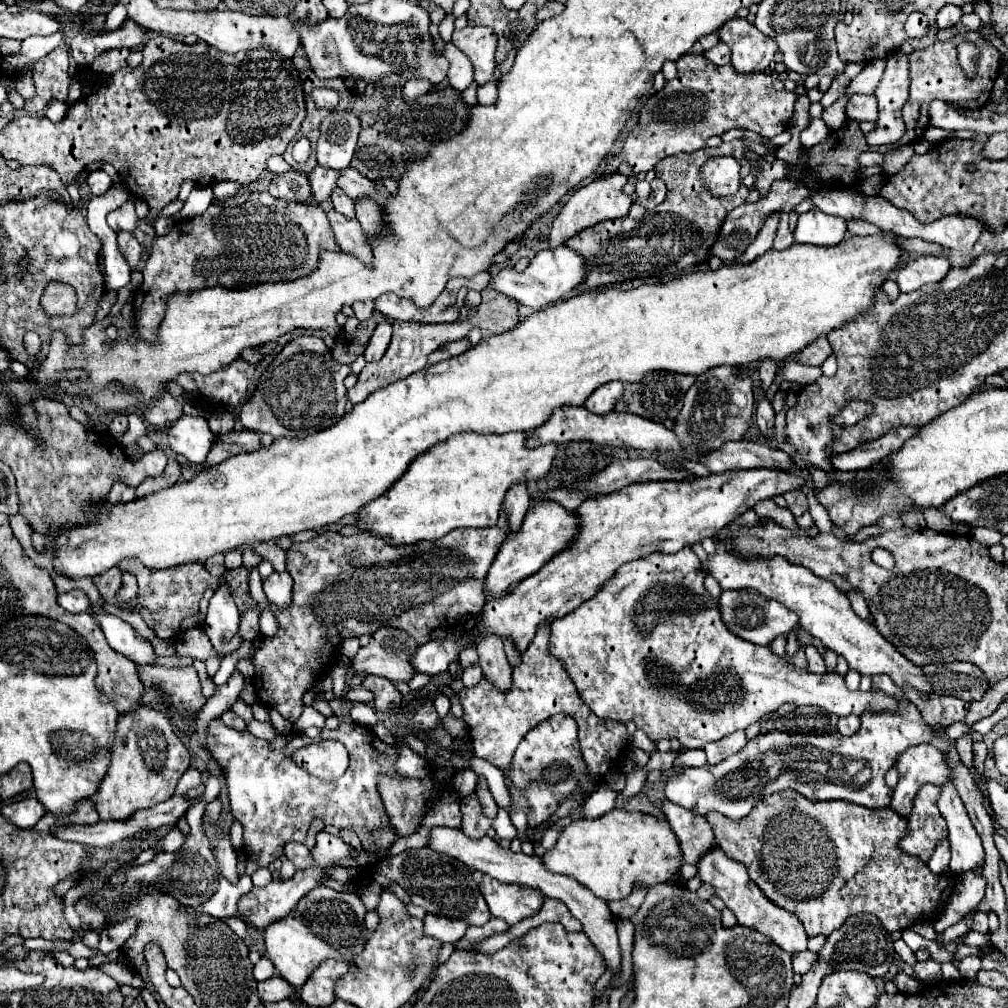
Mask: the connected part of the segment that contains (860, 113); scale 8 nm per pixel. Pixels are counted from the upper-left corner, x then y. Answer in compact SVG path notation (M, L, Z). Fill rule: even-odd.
M853 95L847 103L847 117L857 121L877 121L875 95Z

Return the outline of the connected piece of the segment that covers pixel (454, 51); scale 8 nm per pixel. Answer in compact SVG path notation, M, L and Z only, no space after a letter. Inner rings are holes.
M445 43L445 57L449 59L449 85L457 91L467 89L473 83L473 63L465 53L461 53L453 43Z

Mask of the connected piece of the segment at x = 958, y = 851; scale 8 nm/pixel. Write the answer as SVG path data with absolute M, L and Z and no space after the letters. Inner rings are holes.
M951 781L941 785L941 795L937 801L941 815L947 821L949 839L951 839L951 871L965 873L977 865L983 865L983 847L981 837L977 835L967 809Z

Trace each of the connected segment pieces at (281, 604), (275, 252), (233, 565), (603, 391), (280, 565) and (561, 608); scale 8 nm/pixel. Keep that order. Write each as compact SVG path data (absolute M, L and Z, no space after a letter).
M273 573L269 579L263 581L265 595L269 603L277 609L287 609L293 599L293 579L289 573Z
M243 193L229 197L225 201L211 203L209 209L183 223L175 223L169 235L157 237L151 247L151 257L145 263L143 277L145 281L139 285L133 297L135 307L135 325L139 335L155 345L161 319L165 317L169 299L177 293L189 295L193 291L201 291L205 287L221 285L229 289L251 287L253 283L269 283L269 281L293 281L313 273L319 265L321 251L341 251L335 235L329 227L327 215L319 205L301 205L301 203L285 203L281 199L271 197L269 193Z
M241 547L229 551L224 557L224 566L227 570L236 569L243 564L243 549Z
M611 381L595 389L591 397L585 401L585 407L595 415L607 415L615 409L615 403L621 399L621 395L623 395L623 383Z
M273 541L265 543L257 543L250 546L256 553L259 553L261 557L268 560L273 569L277 572L286 571L286 551L283 551L281 547L275 545Z
M741 469L687 481L633 483L621 491L587 499L577 509L581 515L581 539L577 539L569 551L561 551L561 555L551 559L541 571L525 577L509 595L487 599L483 619L479 629L473 629L471 643L475 643L479 631L493 631L495 635L511 637L519 653L523 653L541 621L553 621L577 609L583 601L591 599L623 563L645 557L655 549L675 553L685 545L713 537L755 503L797 489L801 483L801 477L781 469Z

